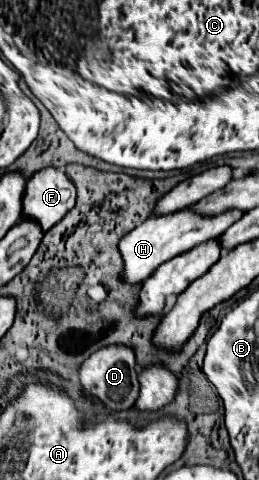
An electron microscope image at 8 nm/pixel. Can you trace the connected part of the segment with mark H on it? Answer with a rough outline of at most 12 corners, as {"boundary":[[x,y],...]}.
{"boundary":[[191,208],[151,216],[117,248],[121,280],[217,238],[241,212],[201,220]]}

